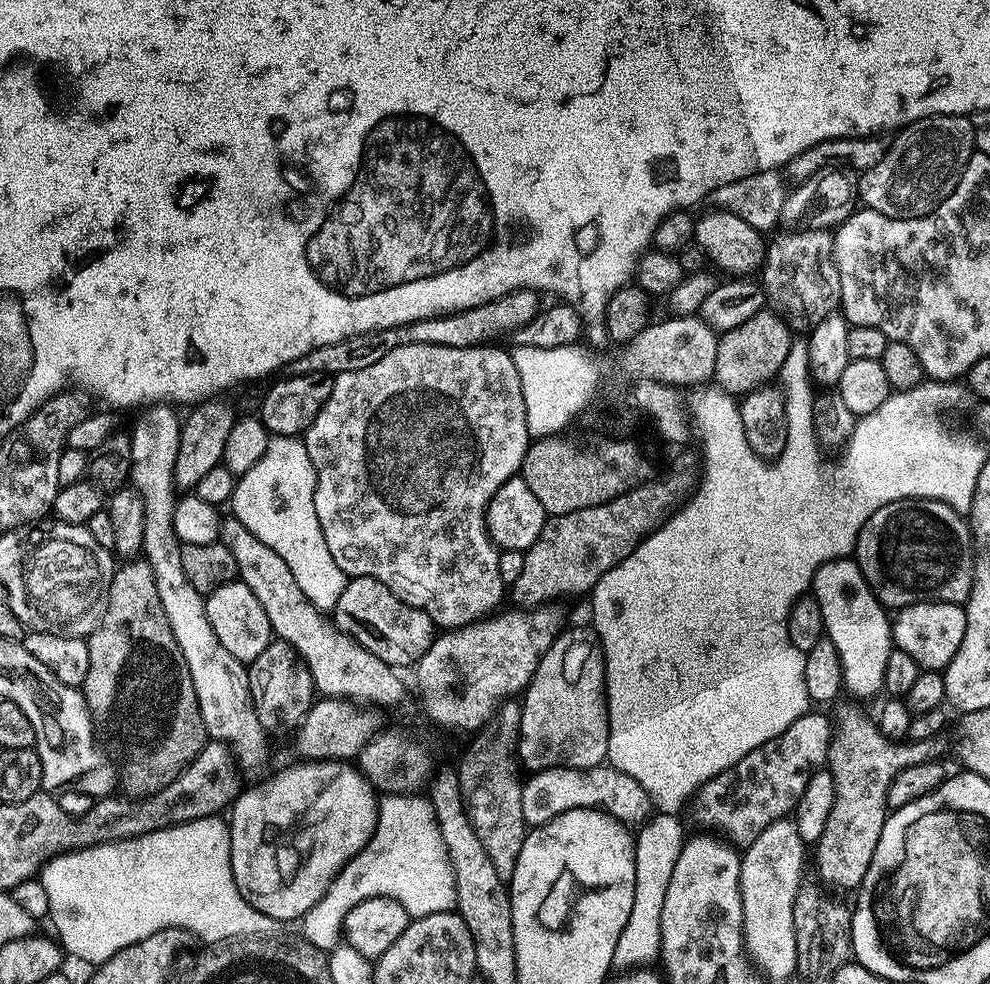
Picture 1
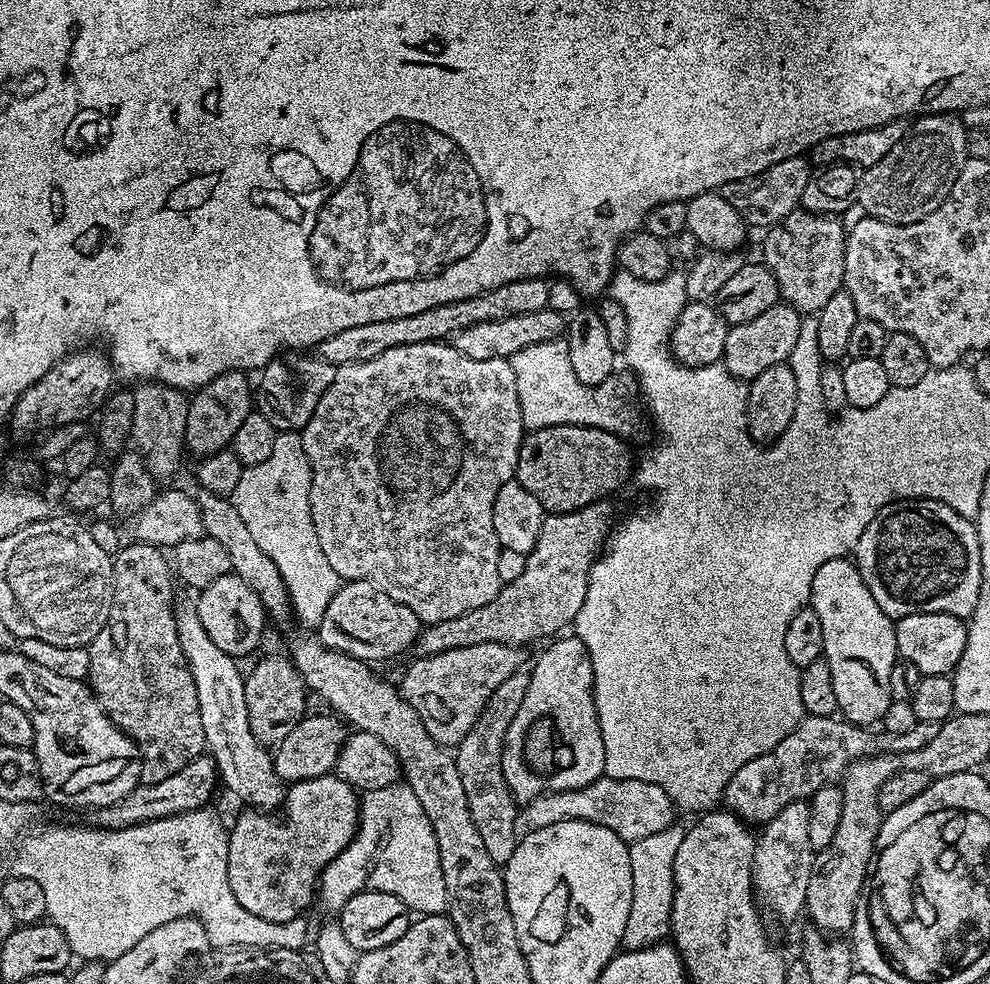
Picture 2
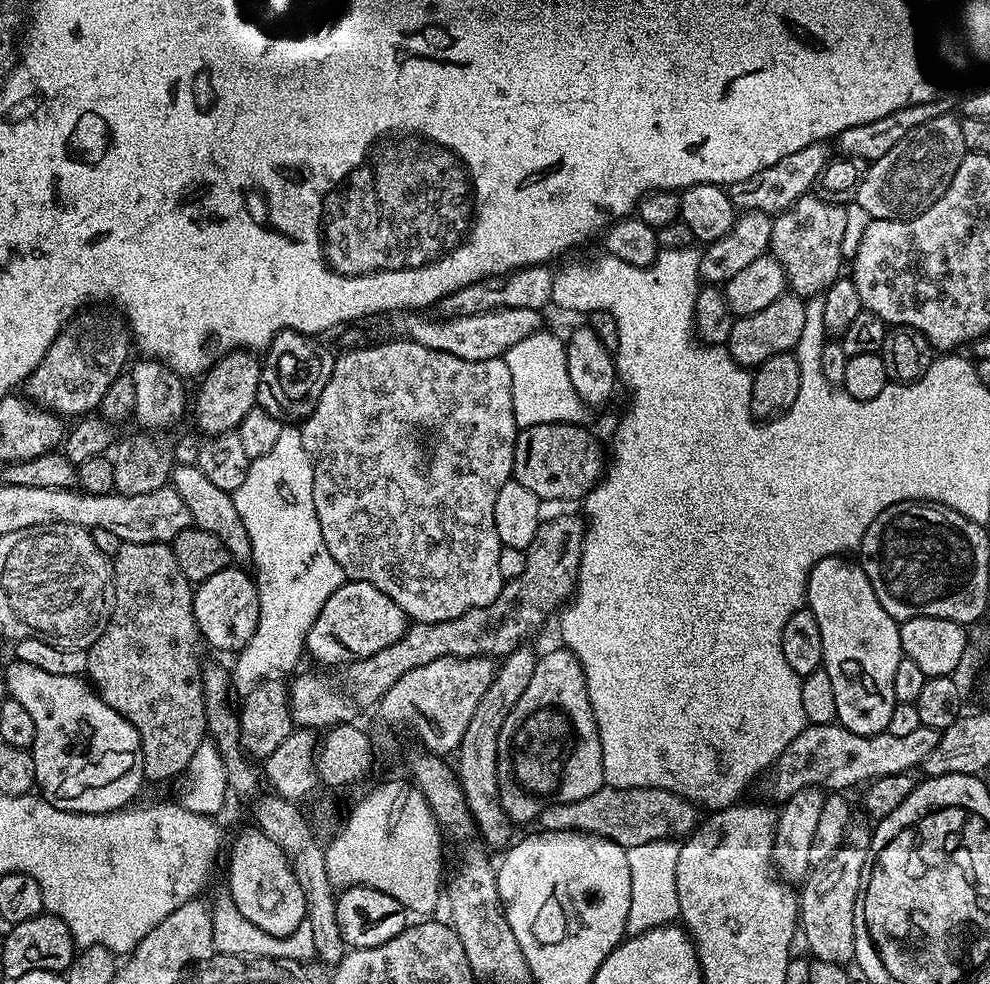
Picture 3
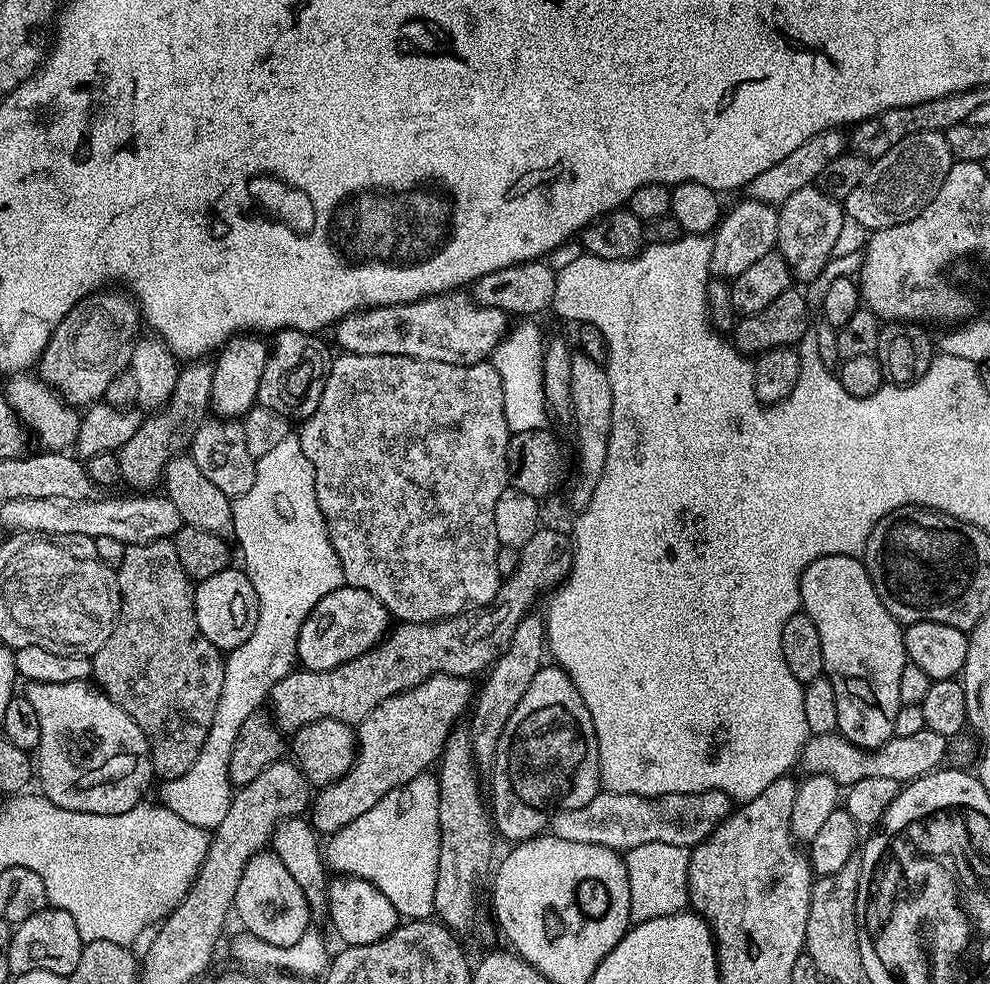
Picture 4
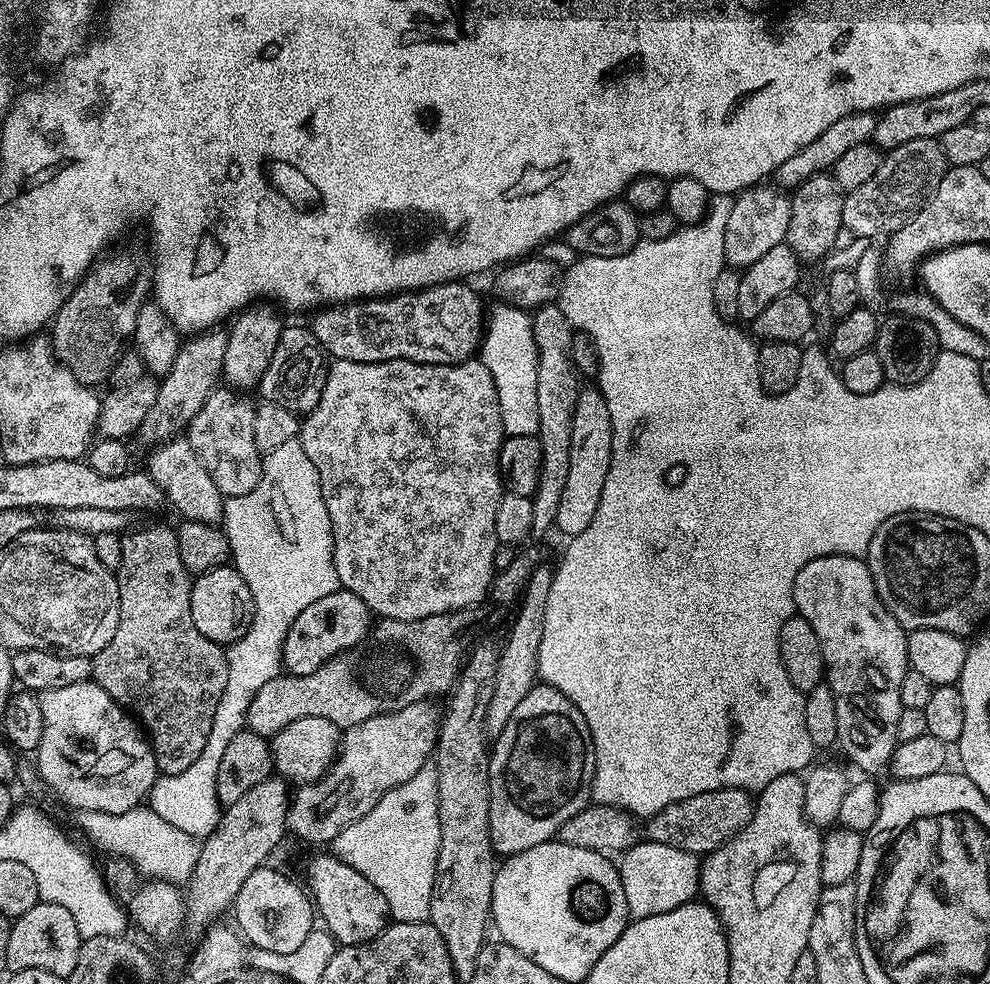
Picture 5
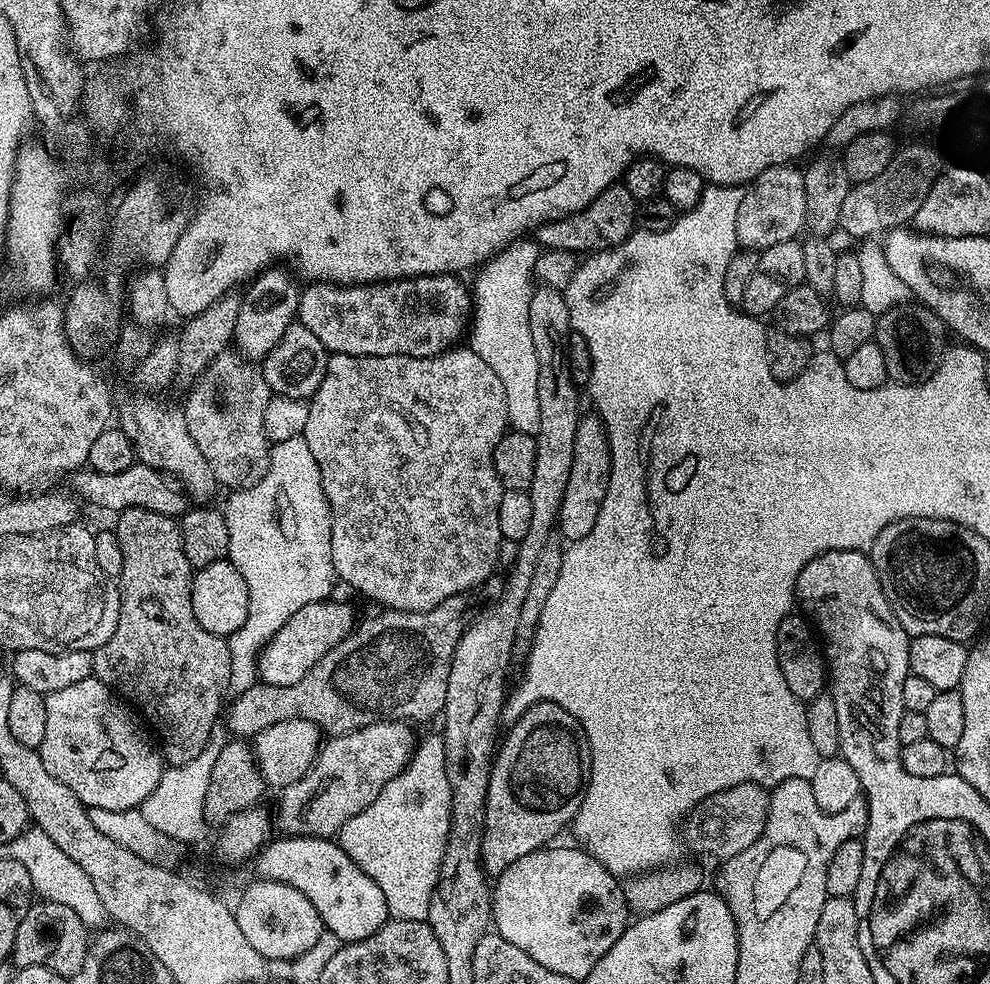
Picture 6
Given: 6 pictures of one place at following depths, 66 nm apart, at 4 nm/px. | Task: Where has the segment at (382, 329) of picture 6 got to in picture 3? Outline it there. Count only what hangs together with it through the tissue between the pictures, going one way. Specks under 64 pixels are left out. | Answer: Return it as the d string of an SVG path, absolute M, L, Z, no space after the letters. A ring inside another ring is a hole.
M503 308L493 312L479 312L469 316L449 316L435 318L436 320L423 320L423 315L408 314L403 317L404 332L407 339L415 344L438 350L446 354L454 354L454 358L467 360L489 360L501 358L522 338L530 338L530 334L541 331L545 327L545 313L539 308L522 310L521 308Z

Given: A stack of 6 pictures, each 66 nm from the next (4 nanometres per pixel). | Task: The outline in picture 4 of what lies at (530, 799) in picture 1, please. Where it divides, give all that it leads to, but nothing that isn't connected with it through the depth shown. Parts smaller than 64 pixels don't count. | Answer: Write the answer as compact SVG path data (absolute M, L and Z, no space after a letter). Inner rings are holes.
M719 788L690 794L662 794L639 796L601 790L586 806L578 810L562 810L552 818L551 835L566 838L566 842L590 842L594 846L615 848L624 854L634 846L646 846L646 842L666 842L666 846L682 846L693 849L704 843L706 837L724 819L731 816L734 803L727 791Z

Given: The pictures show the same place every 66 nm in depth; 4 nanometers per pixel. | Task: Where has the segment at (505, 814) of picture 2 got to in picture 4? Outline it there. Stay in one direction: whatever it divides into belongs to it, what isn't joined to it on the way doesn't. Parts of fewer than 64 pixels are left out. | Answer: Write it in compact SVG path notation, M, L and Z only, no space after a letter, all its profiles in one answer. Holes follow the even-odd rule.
M539 611L527 612L514 626L514 638L505 646L495 664L491 665L487 673L488 681L484 686L479 687L478 695L474 700L474 707L471 709L471 724L467 725L469 738L472 740L472 756L481 769L491 769L496 760L498 750L498 738L502 738L502 730L506 730L506 722L510 722L510 714L514 714L514 706L522 702L522 694L534 682L534 674L546 660L546 620Z

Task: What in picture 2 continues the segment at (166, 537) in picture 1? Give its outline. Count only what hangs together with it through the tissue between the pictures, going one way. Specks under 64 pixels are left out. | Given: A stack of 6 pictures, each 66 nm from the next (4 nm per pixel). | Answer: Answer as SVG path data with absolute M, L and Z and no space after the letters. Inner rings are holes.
M156 381L139 383L134 395L134 419L131 437L149 472L156 480L170 477L180 466L184 455L186 417L189 414L189 397L178 388ZM191 603L176 608L178 640L194 674L198 690L198 710L202 712L202 734L207 755L216 763L219 779L252 810L276 810L283 805L285 781L278 778L273 753L254 738L250 730L250 714L246 710L245 673L240 673L237 661L226 650L218 650L210 634L202 626ZM276 808L276 809L272 809Z

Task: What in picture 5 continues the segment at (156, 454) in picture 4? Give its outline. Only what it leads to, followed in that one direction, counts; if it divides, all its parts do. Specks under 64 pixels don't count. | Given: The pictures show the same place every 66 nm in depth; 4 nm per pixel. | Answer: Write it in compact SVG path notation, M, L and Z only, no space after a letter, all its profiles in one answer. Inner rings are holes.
M215 328L197 333L179 345L171 370L161 379L154 406L145 420L145 425L149 429L152 427L152 434L157 440L179 435L205 405L206 398L215 389L223 373L227 341L227 333Z

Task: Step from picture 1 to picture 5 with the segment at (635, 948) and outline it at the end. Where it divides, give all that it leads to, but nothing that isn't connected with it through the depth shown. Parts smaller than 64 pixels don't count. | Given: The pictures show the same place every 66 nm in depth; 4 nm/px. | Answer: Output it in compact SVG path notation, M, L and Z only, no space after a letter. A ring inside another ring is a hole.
M647 838L633 844L618 860L619 884L626 890L629 917L632 920L654 918L654 914L666 914L666 910L678 910L678 906L693 903L700 891L701 863L697 853L678 850L678 846Z

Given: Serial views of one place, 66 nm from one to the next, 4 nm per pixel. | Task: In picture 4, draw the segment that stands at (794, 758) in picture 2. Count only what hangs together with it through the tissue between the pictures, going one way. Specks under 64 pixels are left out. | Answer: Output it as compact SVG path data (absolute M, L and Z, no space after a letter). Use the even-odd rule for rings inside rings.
M923 728L918 734L909 734L907 738L891 735L883 741L881 748L859 748L845 736L827 732L817 736L809 735L806 746L800 751L799 767L809 776L826 774L834 778L841 786L857 784L862 778L894 778L903 786L911 781L928 776L941 767L950 747L949 737L934 734L934 730Z

